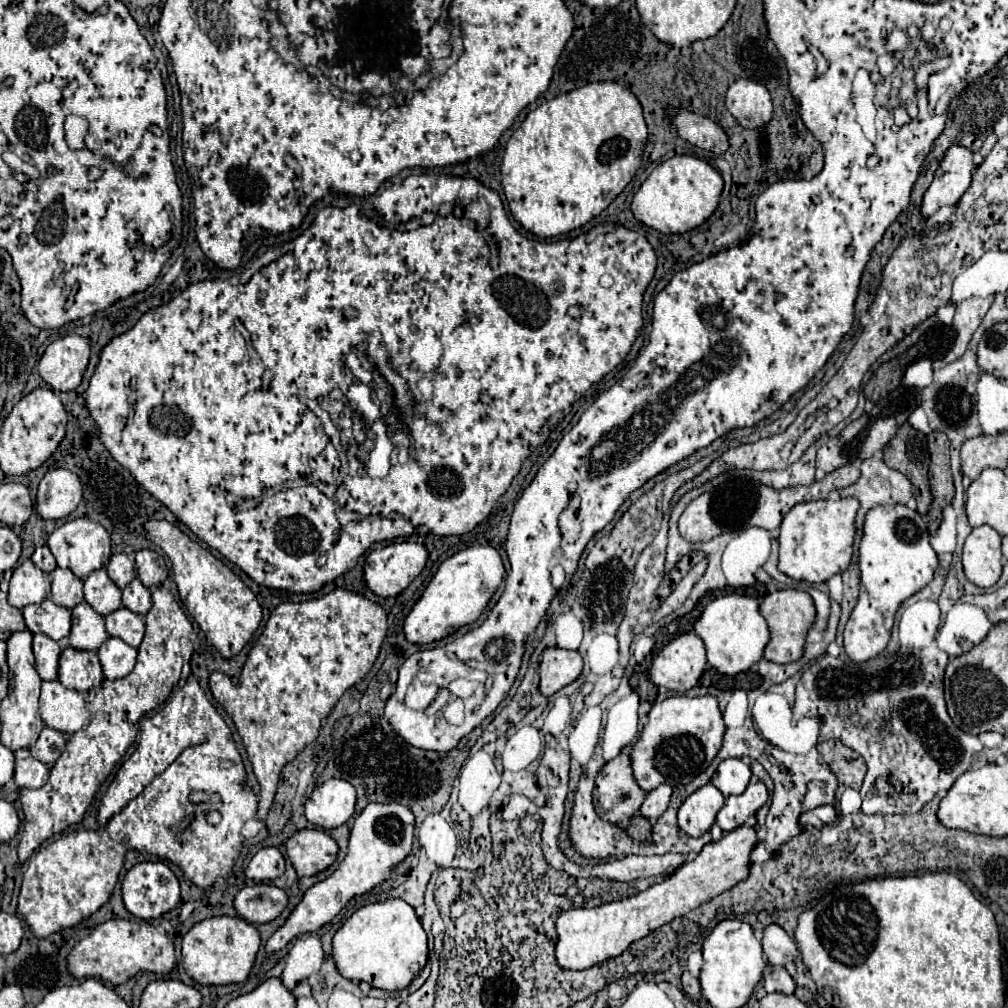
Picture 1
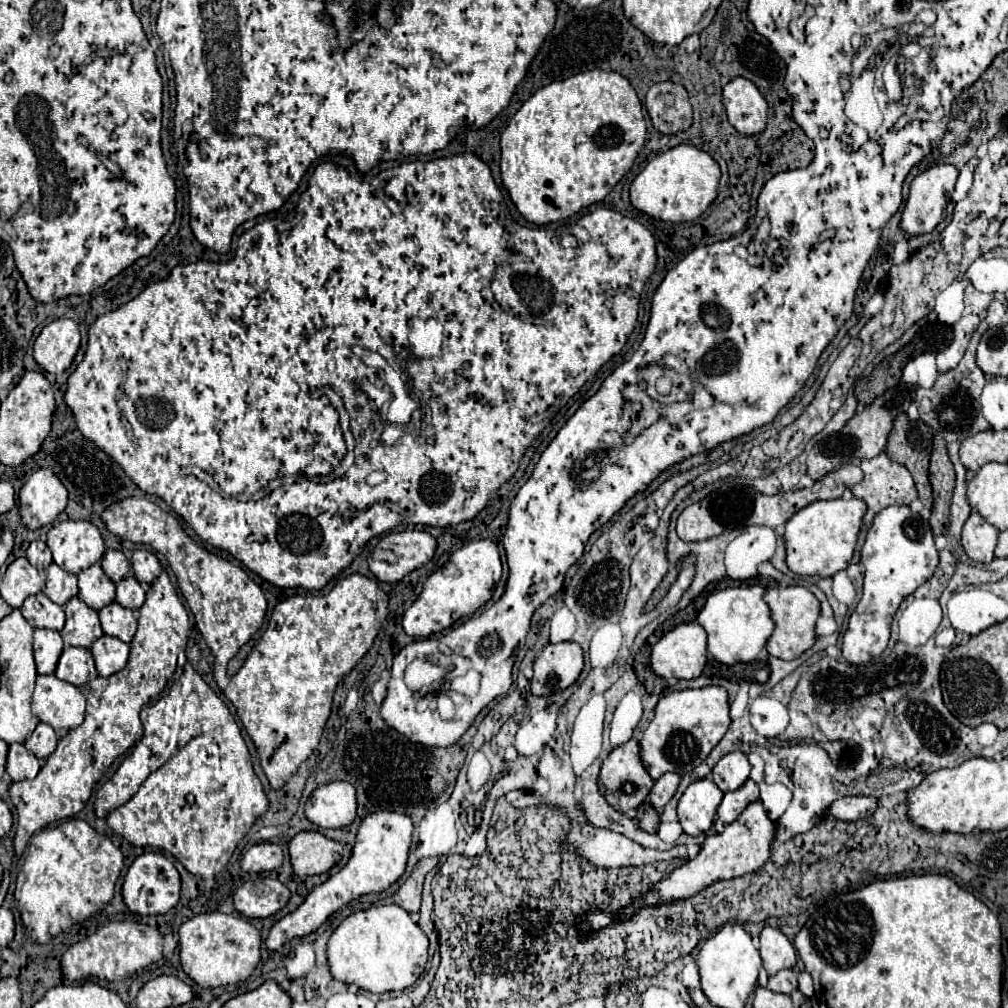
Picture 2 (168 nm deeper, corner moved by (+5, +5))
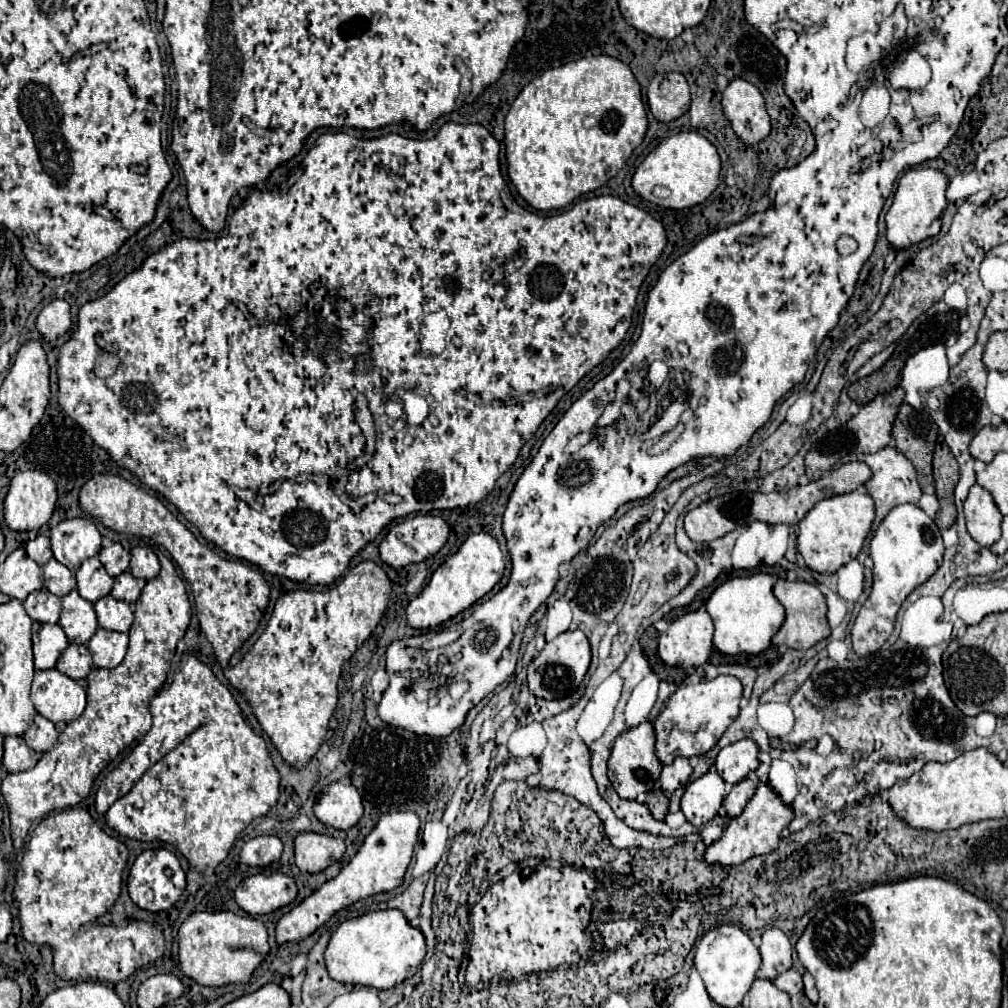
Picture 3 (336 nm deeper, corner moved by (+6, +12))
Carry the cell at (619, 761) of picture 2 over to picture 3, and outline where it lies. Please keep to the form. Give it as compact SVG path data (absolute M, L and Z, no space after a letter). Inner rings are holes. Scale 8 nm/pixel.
M642 722L636 728L630 728L622 732L612 748L612 754L608 758L608 770L614 774L618 782L618 796L624 800L636 800L638 794L650 792L654 784L658 782L658 776L662 772L662 764L654 754L654 728L650 722Z

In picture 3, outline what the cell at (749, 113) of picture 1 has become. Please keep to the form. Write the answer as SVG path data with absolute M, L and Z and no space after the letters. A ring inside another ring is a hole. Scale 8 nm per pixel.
M736 78L722 92L722 108L744 144L758 144L770 134L770 118L762 92L748 80Z

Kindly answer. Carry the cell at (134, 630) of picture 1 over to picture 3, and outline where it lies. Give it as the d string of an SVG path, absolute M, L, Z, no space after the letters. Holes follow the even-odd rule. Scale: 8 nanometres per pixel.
M104 596L94 604L100 628L114 630L114 632L128 632L134 620L134 614L130 606L122 600L116 600L114 596Z

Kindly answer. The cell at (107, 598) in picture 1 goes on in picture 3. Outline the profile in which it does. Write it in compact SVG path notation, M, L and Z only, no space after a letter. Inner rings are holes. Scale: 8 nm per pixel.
M90 558L78 568L76 580L78 580L80 596L86 598L88 602L96 602L96 600L108 596L112 590L112 584L114 584L114 578L104 570L104 566L98 558Z

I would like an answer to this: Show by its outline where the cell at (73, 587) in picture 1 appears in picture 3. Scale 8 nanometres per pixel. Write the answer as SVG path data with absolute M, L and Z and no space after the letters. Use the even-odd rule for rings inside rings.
M54 558L44 566L44 580L46 588L60 598L76 588L76 574Z

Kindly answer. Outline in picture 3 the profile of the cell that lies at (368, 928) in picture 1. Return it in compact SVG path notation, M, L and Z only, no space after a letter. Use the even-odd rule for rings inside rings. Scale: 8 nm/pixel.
M388 908L344 920L330 936L330 942L326 946L326 968L330 976L342 984L360 984L372 986L376 990L390 990L406 978L412 978L418 972L424 956L424 934L414 928L400 910Z

